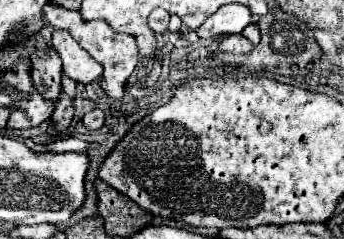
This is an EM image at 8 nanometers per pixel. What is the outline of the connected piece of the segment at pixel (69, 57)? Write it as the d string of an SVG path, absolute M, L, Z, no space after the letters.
M55 30L51 42L63 60L65 76L69 76L75 82L83 82L83 84L89 84L101 78L103 66L95 62L91 56L87 56L87 52L71 38L67 30Z

